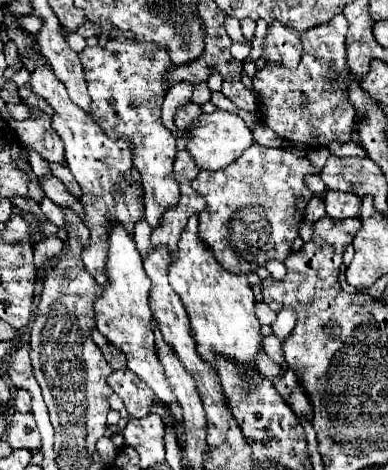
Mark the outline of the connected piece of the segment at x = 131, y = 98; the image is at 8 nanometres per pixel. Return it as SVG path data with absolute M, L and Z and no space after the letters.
M112 39L104 47L86 47L80 53L86 73L88 91L92 97L92 117L112 139L128 139L132 149L134 167L140 171L144 187L146 221L152 229L160 227L162 215L180 199L178 181L174 179L172 165L176 157L176 139L162 125L160 109L166 95L166 73L172 67L168 51L152 43L132 43Z

